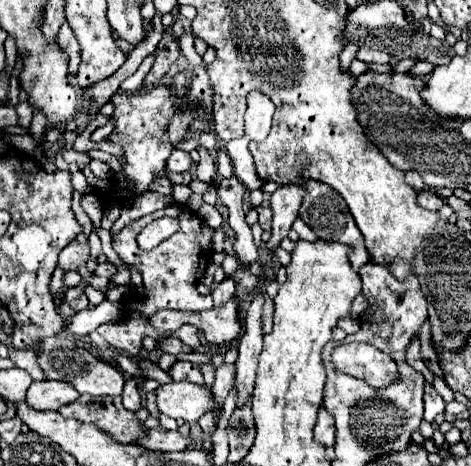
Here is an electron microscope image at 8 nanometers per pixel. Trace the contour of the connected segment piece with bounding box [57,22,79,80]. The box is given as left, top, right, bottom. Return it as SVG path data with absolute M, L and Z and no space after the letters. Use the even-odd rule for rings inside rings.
M65 22L63 28L59 30L59 36L57 36L57 46L67 54L69 58L69 78L73 80L77 76L77 66L79 66L79 42L75 40L75 34L71 32L69 24Z

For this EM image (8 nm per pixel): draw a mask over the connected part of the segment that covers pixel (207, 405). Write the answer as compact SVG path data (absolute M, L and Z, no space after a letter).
M169 382L155 390L159 412L169 418L181 418L185 422L197 422L201 414L213 412L213 400L207 386Z

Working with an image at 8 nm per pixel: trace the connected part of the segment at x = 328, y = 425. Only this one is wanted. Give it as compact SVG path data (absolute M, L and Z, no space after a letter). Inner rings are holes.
M325 408L319 410L319 418L315 424L315 440L323 446L335 444L335 424L331 420L331 414Z

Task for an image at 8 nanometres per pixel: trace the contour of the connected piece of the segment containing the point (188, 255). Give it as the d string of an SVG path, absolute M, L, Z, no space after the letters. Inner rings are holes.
M173 204L167 206L159 212L153 212L149 216L139 218L137 222L125 226L117 236L113 236L113 250L121 256L123 262L133 264L141 274L143 274L143 284L145 284L145 296L136 299L130 292L129 296L123 300L121 318L114 323L105 323L97 328L97 332L117 350L137 356L143 348L141 340L145 336L151 336L155 340L161 340L163 334L155 334L155 328L149 324L149 316L153 316L157 310L181 310L181 312L201 312L201 310L211 310L213 300L197 292L197 280L203 276L207 264L211 262L211 228L197 216L193 214L187 206L183 204ZM161 216L177 216L179 218L179 232L175 232L171 238L163 240L159 246L153 250L145 252L137 244L137 234L141 232L143 226L149 222L161 218Z

